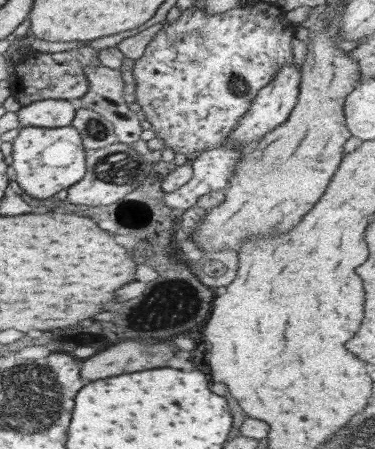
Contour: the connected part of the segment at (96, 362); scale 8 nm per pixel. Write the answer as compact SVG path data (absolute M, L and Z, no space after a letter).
M120 342L106 348L104 352L86 358L80 368L80 376L86 380L100 380L110 378L112 374L128 374L136 370L150 370L156 366L166 366L166 362L174 356L174 348L170 348L168 342L154 342L154 344L142 344L142 342Z

